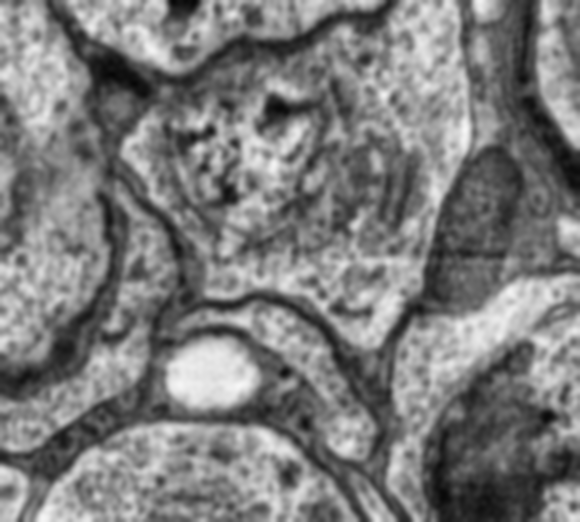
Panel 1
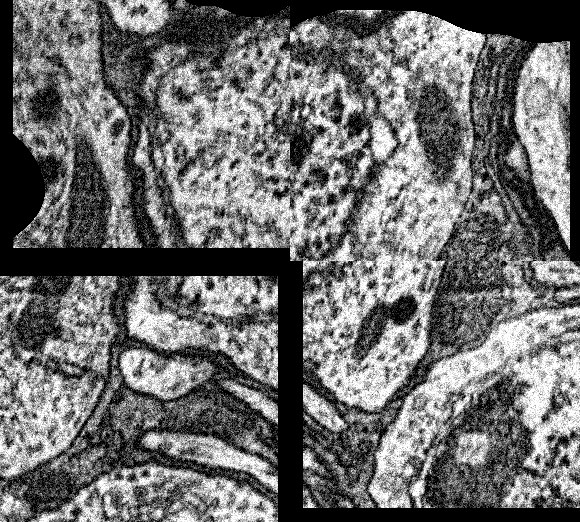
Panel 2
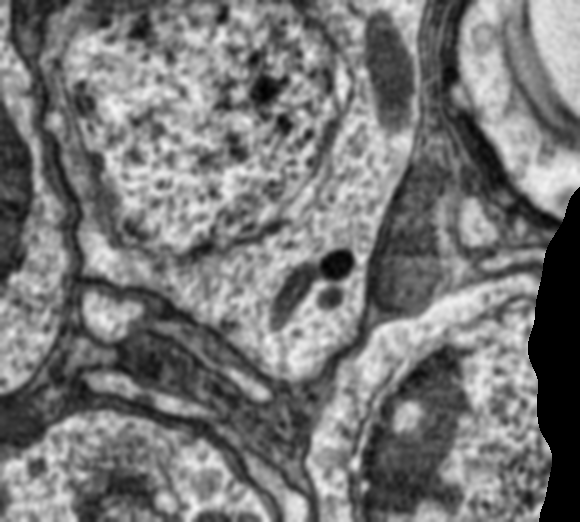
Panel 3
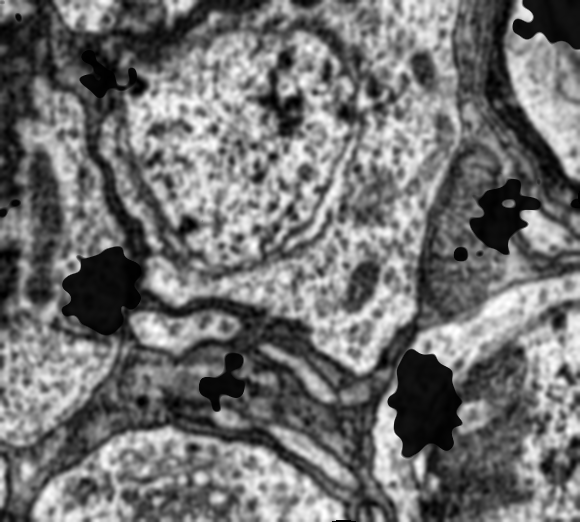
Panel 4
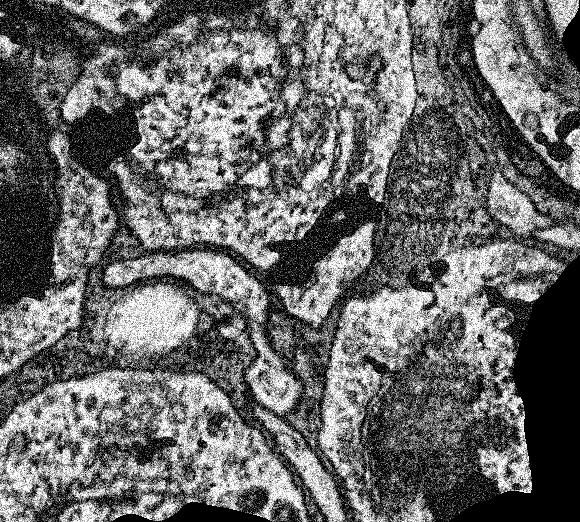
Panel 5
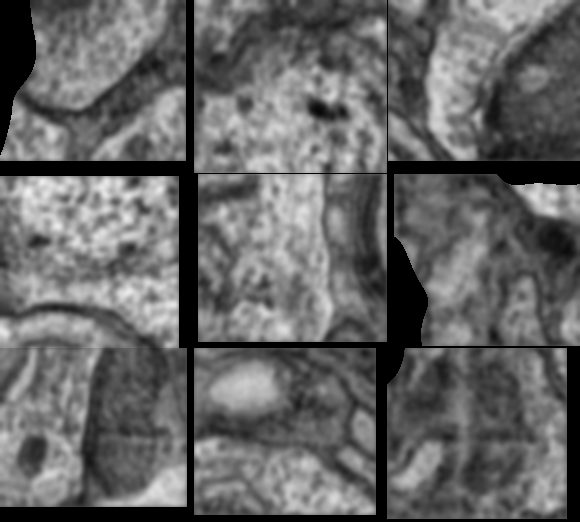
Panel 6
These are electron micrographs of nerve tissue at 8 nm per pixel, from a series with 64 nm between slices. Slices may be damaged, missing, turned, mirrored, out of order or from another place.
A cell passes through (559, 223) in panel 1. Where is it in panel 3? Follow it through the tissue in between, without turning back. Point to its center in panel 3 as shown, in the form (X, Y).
(475, 230)

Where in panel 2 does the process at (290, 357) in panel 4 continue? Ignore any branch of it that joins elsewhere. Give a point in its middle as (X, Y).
(317, 405)

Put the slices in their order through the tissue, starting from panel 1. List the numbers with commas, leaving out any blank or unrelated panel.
1, 5, 6, 4, 2, 3

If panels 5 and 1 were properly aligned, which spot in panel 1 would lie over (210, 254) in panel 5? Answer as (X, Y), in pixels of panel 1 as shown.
(263, 308)

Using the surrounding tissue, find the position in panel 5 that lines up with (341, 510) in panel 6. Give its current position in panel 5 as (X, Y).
(235, 456)

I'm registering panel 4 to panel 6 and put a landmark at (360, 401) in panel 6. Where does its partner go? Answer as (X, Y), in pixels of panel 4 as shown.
(314, 396)

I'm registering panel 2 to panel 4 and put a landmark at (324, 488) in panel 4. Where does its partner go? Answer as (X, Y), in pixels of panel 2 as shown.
(324, 499)

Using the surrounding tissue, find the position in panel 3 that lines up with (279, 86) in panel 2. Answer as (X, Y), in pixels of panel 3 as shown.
(217, 59)

